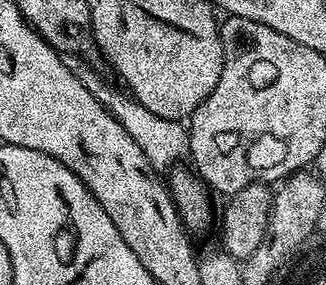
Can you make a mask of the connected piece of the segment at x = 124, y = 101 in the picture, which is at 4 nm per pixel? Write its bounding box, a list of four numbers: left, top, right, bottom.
[80,71,189,173]

